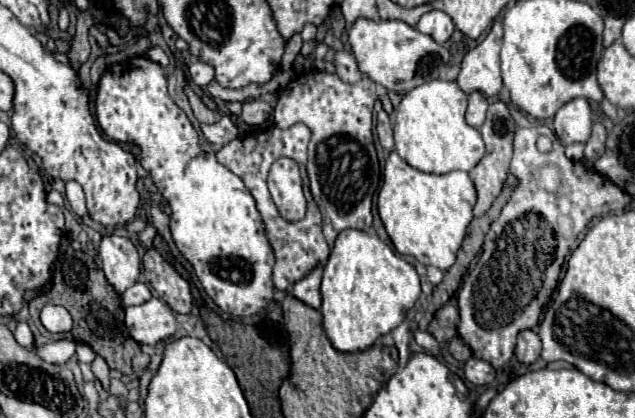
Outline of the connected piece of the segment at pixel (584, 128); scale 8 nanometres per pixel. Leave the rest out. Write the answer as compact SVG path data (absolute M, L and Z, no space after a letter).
M574 98L556 112L554 132L564 146L574 142L586 142L590 138L590 130L592 130L592 108L588 100Z

